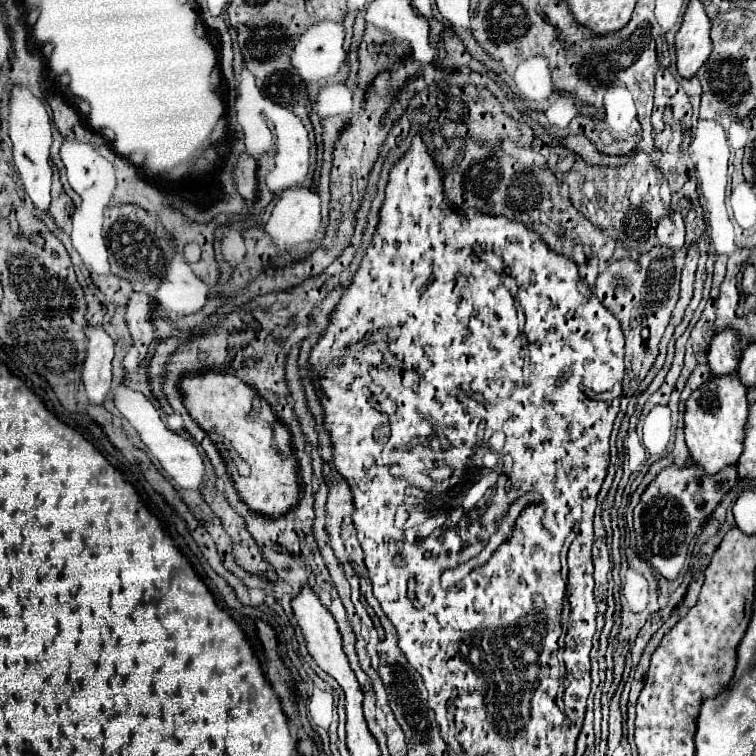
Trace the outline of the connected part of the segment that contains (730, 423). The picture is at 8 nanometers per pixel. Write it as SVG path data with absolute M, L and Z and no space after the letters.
M737 373L713 377L705 381L697 391L687 399L685 409L685 443L689 453L697 465L701 465L707 473L717 473L727 465L735 465L745 439L745 423L747 423L747 387L739 381Z

